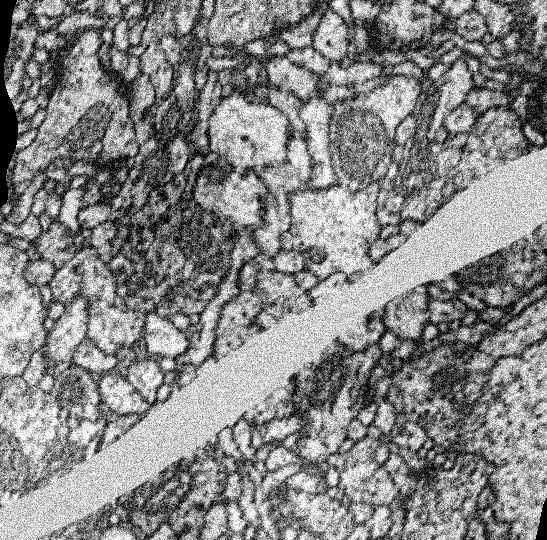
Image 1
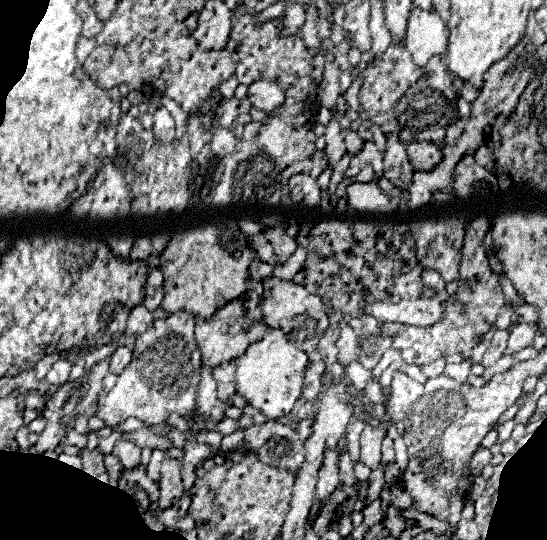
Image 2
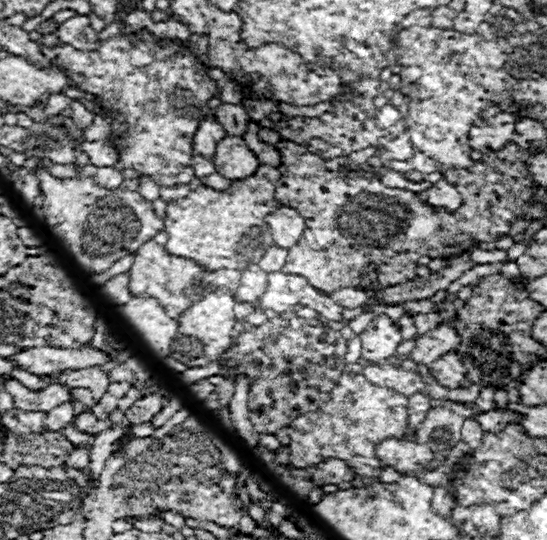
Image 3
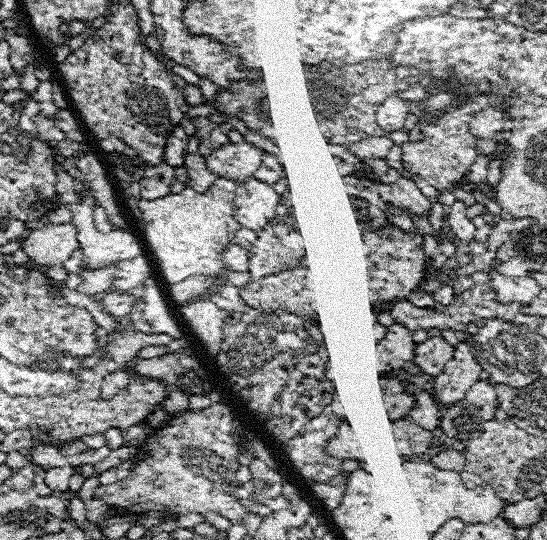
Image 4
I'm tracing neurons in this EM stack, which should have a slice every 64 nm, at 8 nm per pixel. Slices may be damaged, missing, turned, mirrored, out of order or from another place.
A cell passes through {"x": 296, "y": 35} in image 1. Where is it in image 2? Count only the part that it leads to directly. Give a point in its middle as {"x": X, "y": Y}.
{"x": 195, "y": 455}

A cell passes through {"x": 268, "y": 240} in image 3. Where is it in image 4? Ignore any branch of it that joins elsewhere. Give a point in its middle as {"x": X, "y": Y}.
{"x": 183, "y": 231}

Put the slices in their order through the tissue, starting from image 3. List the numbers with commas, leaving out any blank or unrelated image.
3, 2, 1, 4

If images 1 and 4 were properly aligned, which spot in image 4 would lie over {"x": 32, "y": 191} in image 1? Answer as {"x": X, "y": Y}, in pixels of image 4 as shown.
{"x": 276, "y": 506}

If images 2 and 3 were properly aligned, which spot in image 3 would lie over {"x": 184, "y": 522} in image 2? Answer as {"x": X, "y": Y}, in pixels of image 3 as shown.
{"x": 15, "y": 255}

